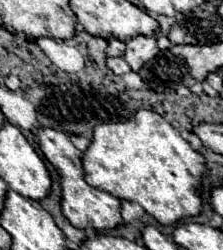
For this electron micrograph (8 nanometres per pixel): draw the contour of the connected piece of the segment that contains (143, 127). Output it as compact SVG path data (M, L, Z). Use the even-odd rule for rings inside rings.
M137 110L129 120L99 124L83 154L85 182L121 200L139 204L163 226L174 225L201 210L197 188L205 168L205 158L157 112Z

